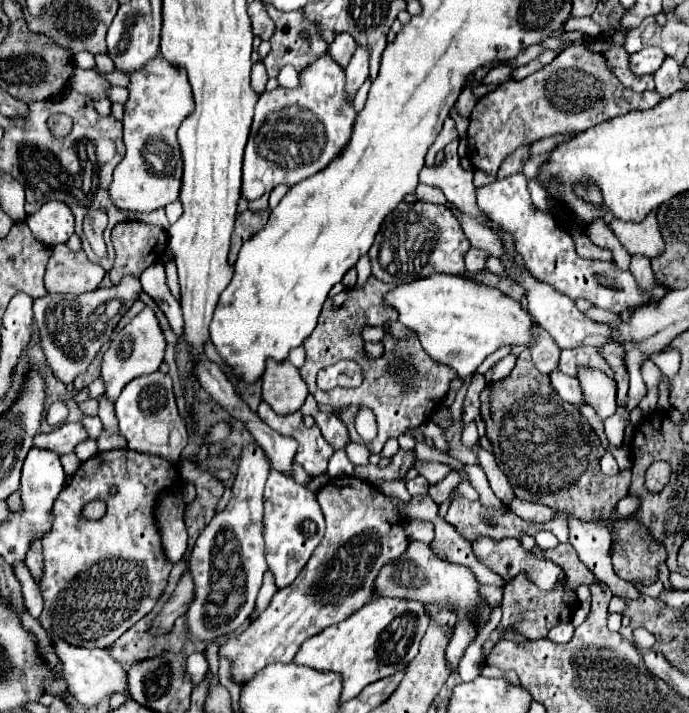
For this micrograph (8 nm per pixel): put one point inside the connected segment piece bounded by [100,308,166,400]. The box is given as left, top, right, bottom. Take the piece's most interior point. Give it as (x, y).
(138, 349)

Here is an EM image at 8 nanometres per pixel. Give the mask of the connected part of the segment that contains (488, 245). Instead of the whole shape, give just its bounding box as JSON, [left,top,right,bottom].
[458,213,503,259]

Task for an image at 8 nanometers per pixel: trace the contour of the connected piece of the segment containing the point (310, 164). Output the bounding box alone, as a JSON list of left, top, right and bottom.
[244,52,354,202]

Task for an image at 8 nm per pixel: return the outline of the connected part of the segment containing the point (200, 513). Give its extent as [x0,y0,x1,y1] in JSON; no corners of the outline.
[180,462,224,554]

